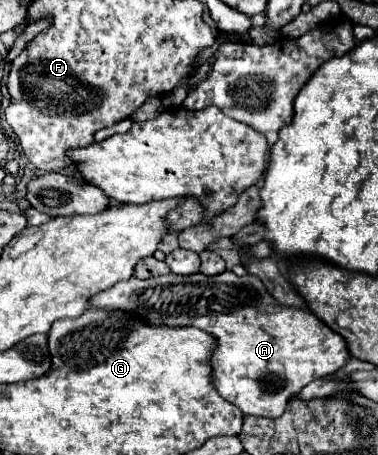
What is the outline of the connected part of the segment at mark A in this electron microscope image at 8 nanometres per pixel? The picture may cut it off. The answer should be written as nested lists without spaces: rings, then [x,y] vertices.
[[[222,271],[218,275],[160,275],[150,279],[138,279],[130,277],[128,281],[120,281],[114,287],[98,293],[92,303],[92,307],[108,307],[108,309],[122,309],[122,311],[134,311],[142,315],[150,325],[194,325],[200,329],[206,329],[218,339],[218,347],[212,357],[212,369],[214,369],[214,383],[218,393],[236,405],[246,415],[260,415],[260,417],[280,417],[286,409],[286,401],[296,395],[304,385],[308,385],[314,379],[328,377],[342,369],[348,359],[350,351],[346,347],[346,339],[338,333],[334,333],[330,327],[326,327],[322,321],[318,321],[310,311],[278,305],[274,297],[268,293],[268,289],[262,285],[262,281],[254,275],[234,275],[232,271]]]

